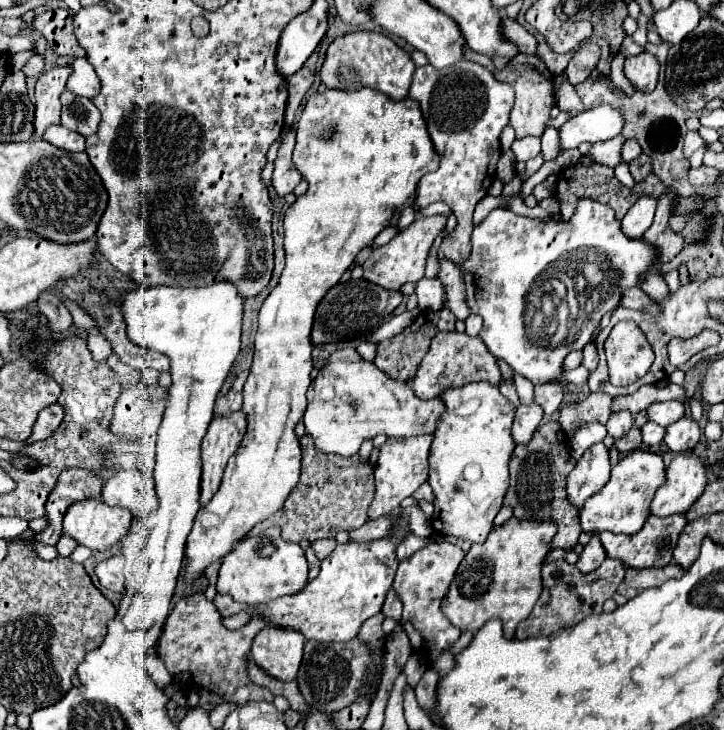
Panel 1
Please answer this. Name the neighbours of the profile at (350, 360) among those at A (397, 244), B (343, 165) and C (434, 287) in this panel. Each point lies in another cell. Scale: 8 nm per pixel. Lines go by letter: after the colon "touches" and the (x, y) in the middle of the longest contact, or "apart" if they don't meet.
A: apart
B: touches (307, 401)
C: apart

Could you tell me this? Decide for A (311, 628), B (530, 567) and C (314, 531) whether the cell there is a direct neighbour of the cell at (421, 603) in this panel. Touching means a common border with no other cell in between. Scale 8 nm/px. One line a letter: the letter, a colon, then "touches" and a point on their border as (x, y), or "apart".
A: touches (394, 575)
B: touches (446, 593)
C: apart

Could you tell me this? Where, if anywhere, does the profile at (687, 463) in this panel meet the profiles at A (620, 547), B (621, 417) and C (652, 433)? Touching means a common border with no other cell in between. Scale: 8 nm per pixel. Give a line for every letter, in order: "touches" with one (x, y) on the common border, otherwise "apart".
A: touches (666, 516)
B: apart
C: apart

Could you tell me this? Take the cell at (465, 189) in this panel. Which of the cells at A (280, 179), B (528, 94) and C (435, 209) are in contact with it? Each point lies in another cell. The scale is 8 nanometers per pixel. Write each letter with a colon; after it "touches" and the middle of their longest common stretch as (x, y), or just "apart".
A: apart
B: touches (499, 80)
C: touches (437, 201)

